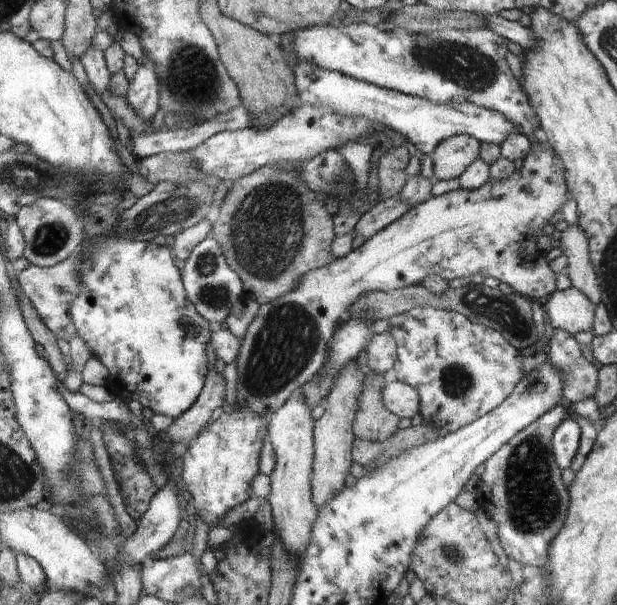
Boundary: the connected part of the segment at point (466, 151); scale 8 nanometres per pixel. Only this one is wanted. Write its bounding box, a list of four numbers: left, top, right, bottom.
[431,135,481,181]

